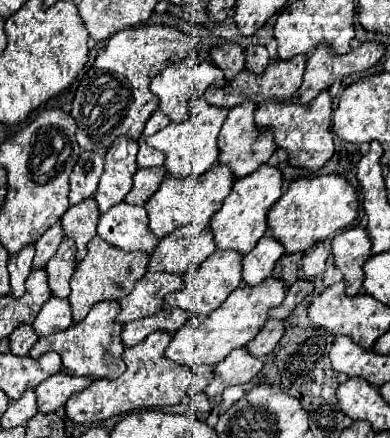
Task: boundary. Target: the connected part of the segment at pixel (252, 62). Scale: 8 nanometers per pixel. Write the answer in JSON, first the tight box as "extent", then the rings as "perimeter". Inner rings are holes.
{"extent":[245,46,269,74],"perimeter":[[[249,46],[245,52],[245,58],[247,58],[245,66],[253,74],[263,74],[265,66],[269,64],[269,54],[263,46]]]}

